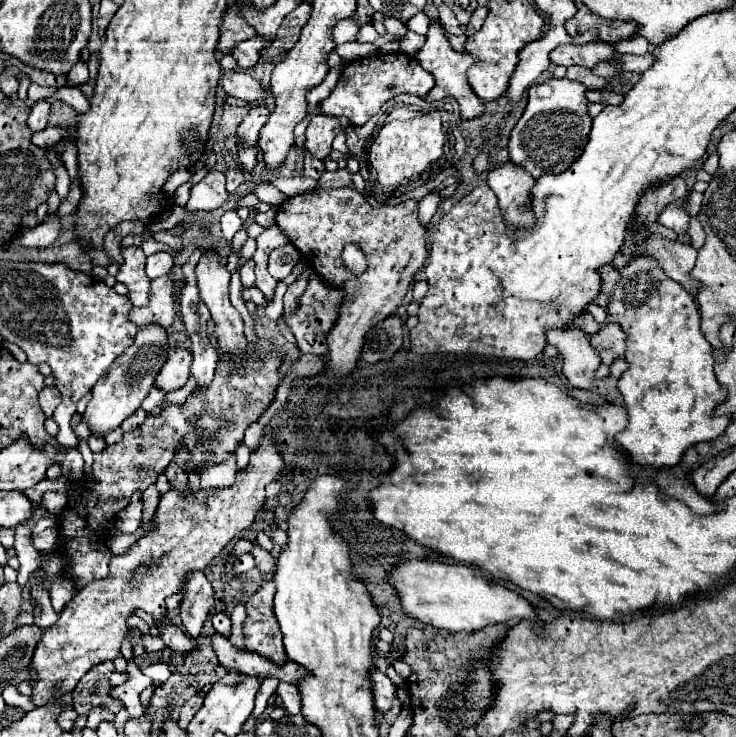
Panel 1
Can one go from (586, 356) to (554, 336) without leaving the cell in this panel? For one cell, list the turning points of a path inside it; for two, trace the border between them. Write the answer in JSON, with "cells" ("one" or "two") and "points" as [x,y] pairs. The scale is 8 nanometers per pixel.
{"cells":"one","points":[[570,347]]}

